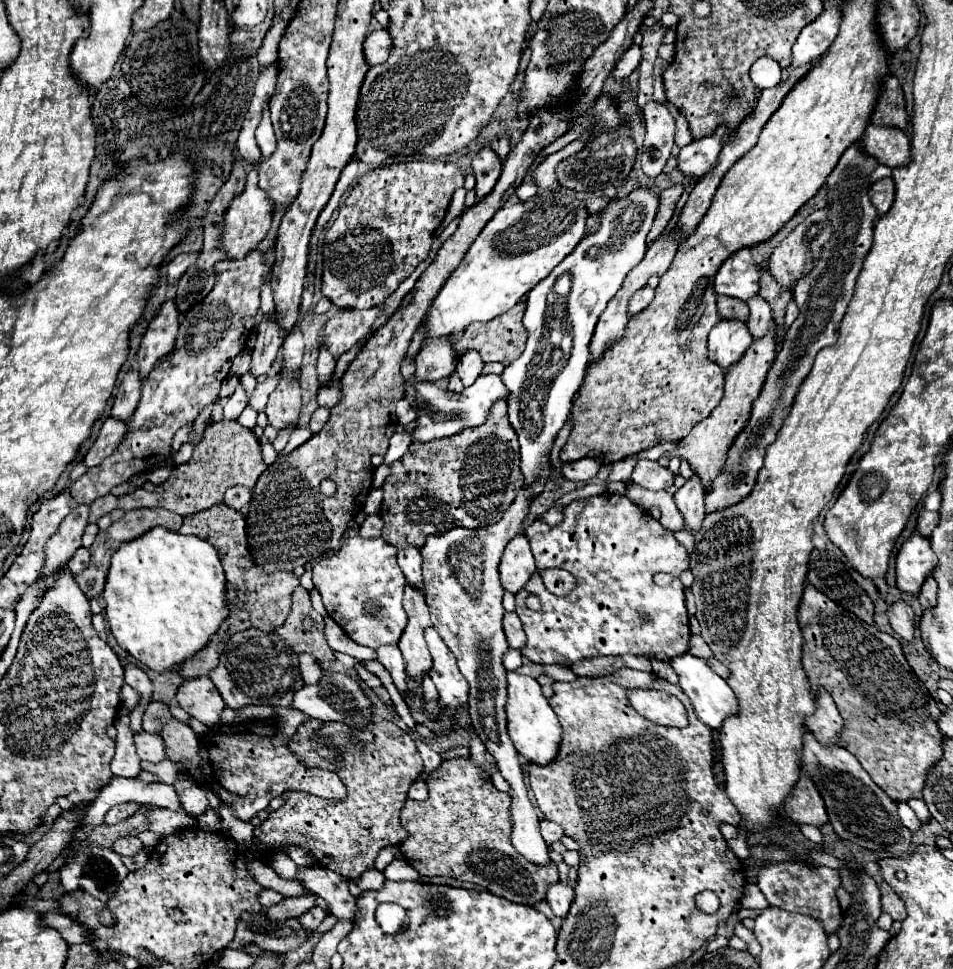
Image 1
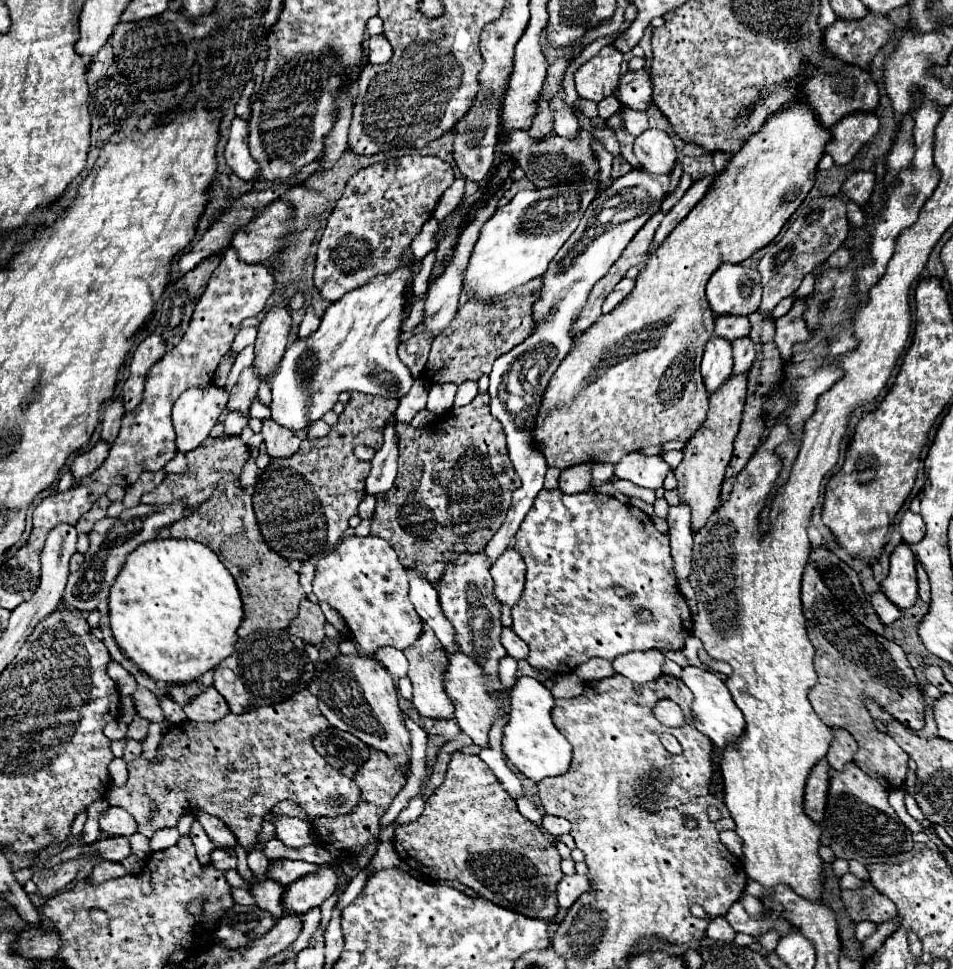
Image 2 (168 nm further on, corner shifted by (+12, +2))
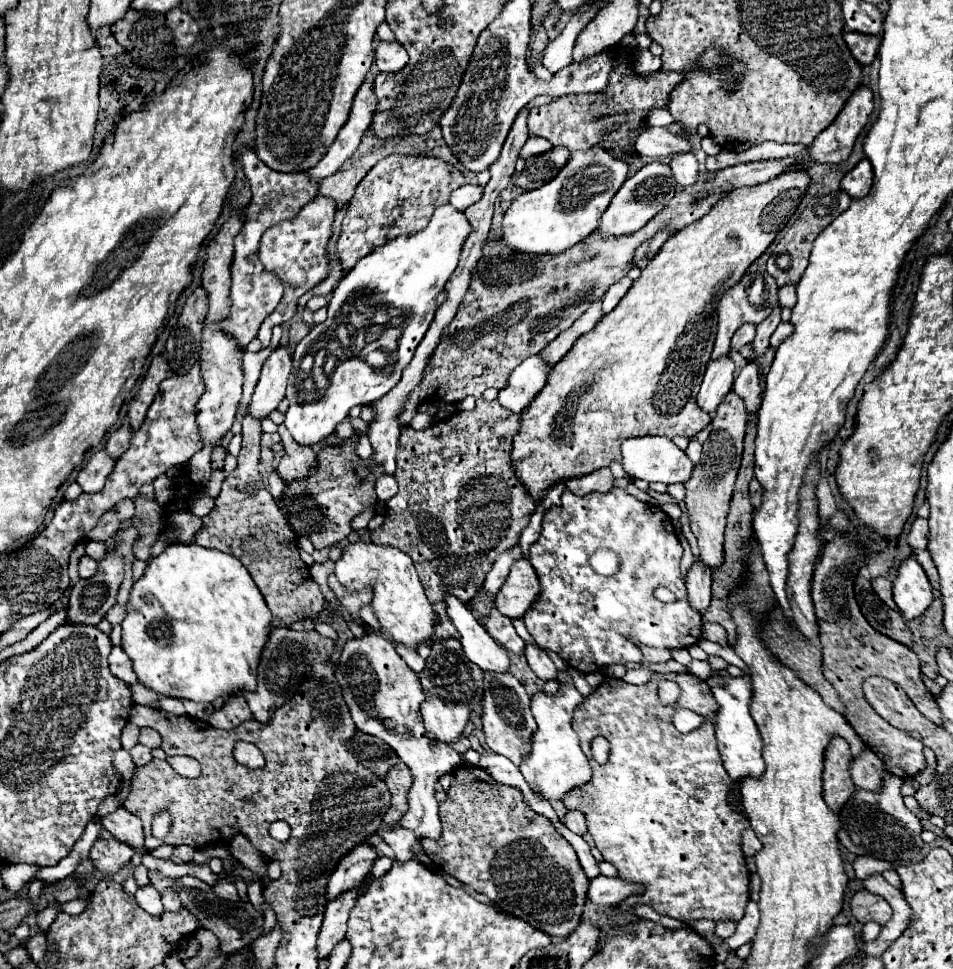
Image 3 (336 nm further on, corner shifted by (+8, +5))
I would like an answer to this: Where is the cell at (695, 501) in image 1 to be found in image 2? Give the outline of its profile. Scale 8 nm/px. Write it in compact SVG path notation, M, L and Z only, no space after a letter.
M684 503L670 507L668 513L670 525L670 545L674 557L674 573L678 581L688 581L692 573L692 529L690 529L690 511Z

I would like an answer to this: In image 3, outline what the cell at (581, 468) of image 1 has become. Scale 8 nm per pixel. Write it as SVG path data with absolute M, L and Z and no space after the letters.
M600 468L596 472L590 472L588 476L576 478L576 480L568 480L566 488L570 492L574 492L576 496L584 496L588 492L608 492L612 488L612 472L610 468Z

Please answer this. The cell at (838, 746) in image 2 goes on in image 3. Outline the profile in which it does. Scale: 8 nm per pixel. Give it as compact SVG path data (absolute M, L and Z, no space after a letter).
M864 748L860 752L860 756L854 756L852 758L852 764L850 764L850 776L852 776L852 782L858 786L858 788L870 788L870 790L878 790L880 788L880 782L882 782L882 776L886 774L886 770L882 768L880 764L882 760L868 748Z

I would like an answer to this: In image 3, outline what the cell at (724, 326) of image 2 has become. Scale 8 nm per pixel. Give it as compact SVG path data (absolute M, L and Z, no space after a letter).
M742 324L738 328L738 332L732 336L732 350L740 350L744 344L752 342L754 340L754 332L756 332L754 324Z

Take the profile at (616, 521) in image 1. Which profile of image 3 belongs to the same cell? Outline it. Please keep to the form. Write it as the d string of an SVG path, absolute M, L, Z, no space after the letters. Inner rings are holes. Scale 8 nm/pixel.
M614 488L606 494L576 496L564 490L560 506L552 506L542 518L542 530L538 540L530 546L528 560L540 580L540 600L524 614L524 624L534 642L550 652L556 652L570 668L582 674L598 672L610 664L640 662L640 646L654 648L688 648L702 636L702 618L688 604L682 572L680 572L682 546L674 534L672 520L664 516L658 506L646 504L630 496L622 488ZM598 548L610 548L620 558L620 570L612 576L598 576L590 568L590 556ZM656 586L666 586L676 600L664 604L652 596Z

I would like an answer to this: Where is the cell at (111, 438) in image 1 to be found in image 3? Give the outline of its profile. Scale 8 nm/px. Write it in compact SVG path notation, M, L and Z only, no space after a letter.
M100 450L90 456L86 466L78 472L76 482L82 486L84 492L100 492L104 488L106 476L112 472L114 462L112 456L106 454L106 450Z

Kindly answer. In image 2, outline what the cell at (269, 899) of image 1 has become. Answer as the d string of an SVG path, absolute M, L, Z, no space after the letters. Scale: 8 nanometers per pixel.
M232 887L232 897L238 905L254 905L254 897L250 895L248 889L242 887Z

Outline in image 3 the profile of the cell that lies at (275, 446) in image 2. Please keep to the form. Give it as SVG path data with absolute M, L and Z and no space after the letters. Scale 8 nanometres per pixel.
M284 424L278 426L278 434L280 434L282 444L284 444L284 454L282 454L280 462L278 462L276 472L286 482L290 482L294 478L304 478L308 474L308 468L312 468L316 464L316 452L314 452L314 448L298 444L290 436L290 432L286 430Z

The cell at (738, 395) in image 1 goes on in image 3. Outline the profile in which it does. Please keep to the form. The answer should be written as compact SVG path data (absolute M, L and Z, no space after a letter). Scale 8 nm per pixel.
M730 392L716 408L710 438L702 446L702 458L694 466L690 480L684 484L686 486L684 502L690 516L690 528L698 540L700 558L710 568L718 568L722 564L724 526L726 526L728 502L732 498L738 466L742 460L744 430L746 430L746 404L736 392Z

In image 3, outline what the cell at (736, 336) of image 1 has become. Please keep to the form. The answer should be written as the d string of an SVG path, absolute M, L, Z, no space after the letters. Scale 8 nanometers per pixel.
M730 356L710 360L696 398L698 406L708 414L712 414L716 406L724 400L724 396L732 390L732 382L734 382L734 362L730 360Z

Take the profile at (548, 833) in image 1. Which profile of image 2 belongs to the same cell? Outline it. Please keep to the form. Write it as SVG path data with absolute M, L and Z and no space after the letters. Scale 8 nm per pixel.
M544 815L542 829L550 835L564 835L564 833L570 833L570 823L568 823L568 819L562 819L562 817Z

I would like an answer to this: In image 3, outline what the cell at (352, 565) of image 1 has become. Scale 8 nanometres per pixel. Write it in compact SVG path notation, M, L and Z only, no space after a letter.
M358 540L344 546L342 556L336 560L334 576L346 590L352 592L360 592L362 588L368 586L372 588L370 606L382 630L388 632L396 642L402 642L404 646L416 650L418 646L432 638L436 612L424 594L424 588L418 580L418 574L408 554L396 550L394 546L378 546L372 542Z

